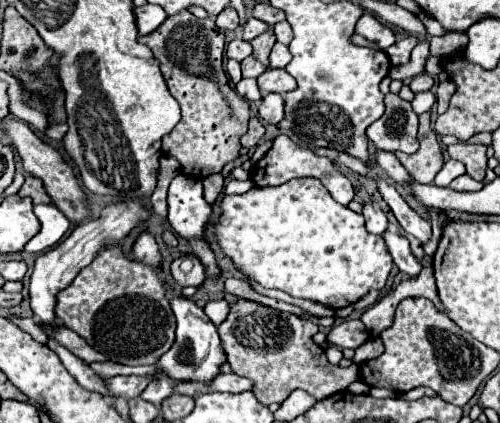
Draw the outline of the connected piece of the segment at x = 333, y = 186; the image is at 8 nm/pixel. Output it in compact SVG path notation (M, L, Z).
M277 136L273 140L273 146L269 148L269 152L253 166L251 170L251 180L257 184L257 186L279 186L287 180L293 180L293 178L303 178L303 176L313 176L313 178L319 178L323 182L323 186L329 190L329 194L333 196L335 202L347 206L351 200L353 200L353 186L349 182L349 178L345 178L337 168L335 164L329 160L329 158L321 158L321 156L315 156L309 148L299 148L295 142L291 142L287 136Z

